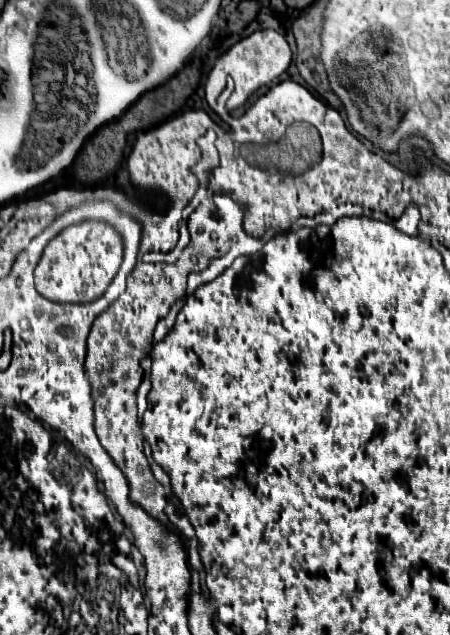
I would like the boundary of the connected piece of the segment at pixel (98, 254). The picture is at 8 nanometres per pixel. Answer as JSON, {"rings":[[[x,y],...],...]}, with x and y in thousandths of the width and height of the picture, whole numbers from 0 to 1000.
{"rings":[[[184,350],[171,356],[144,359],[122,372],[82,422],[78,422],[78,454],[82,460],[131,479],[193,479],[216,472],[269,419],[269,372],[233,350]]]}

